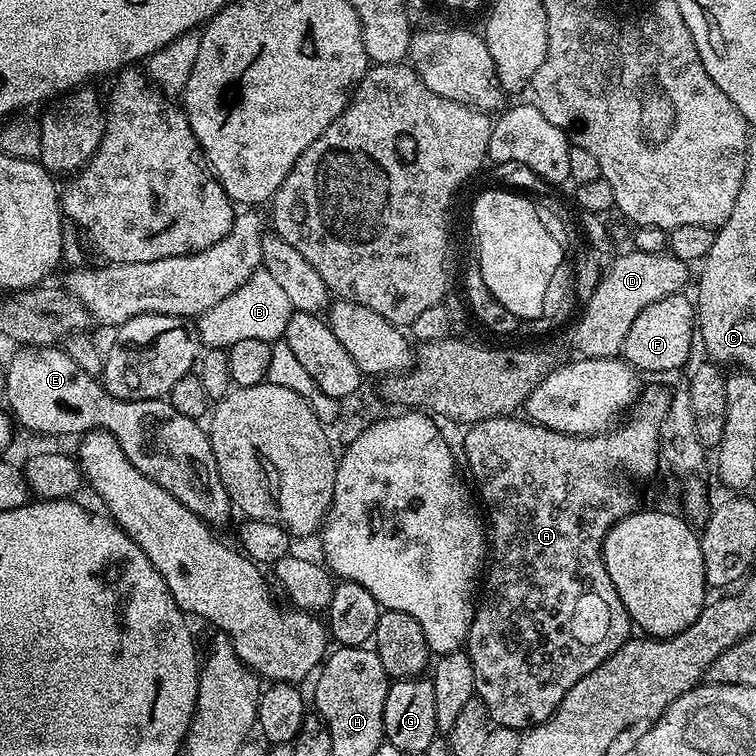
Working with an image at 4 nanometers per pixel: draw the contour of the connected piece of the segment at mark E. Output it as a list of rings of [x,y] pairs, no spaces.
[[[25,345],[14,351],[5,369],[7,390],[4,399],[19,425],[40,434],[82,436],[90,431],[110,432],[136,469],[173,494],[192,513],[199,514],[214,528],[229,520],[234,506],[218,474],[217,459],[207,431],[199,421],[187,418],[162,398],[114,398],[97,377],[84,372],[61,347]]]

